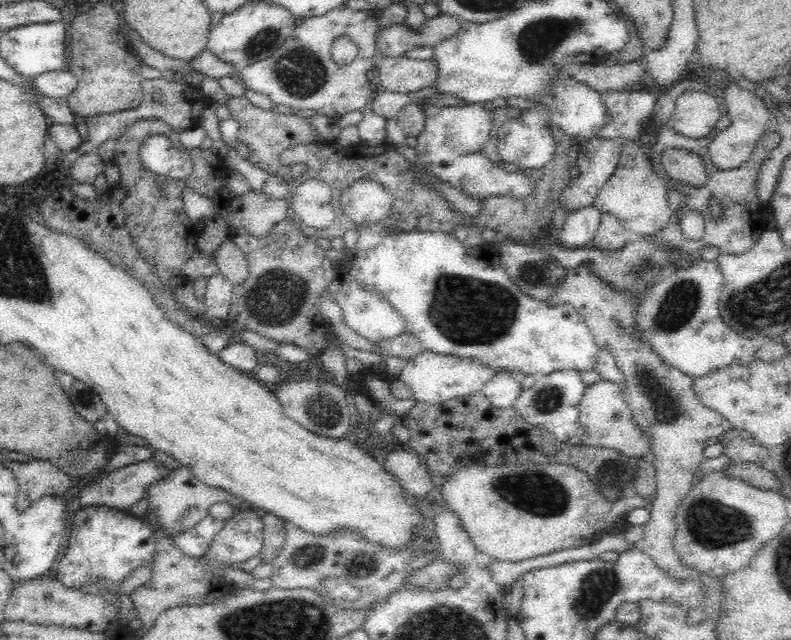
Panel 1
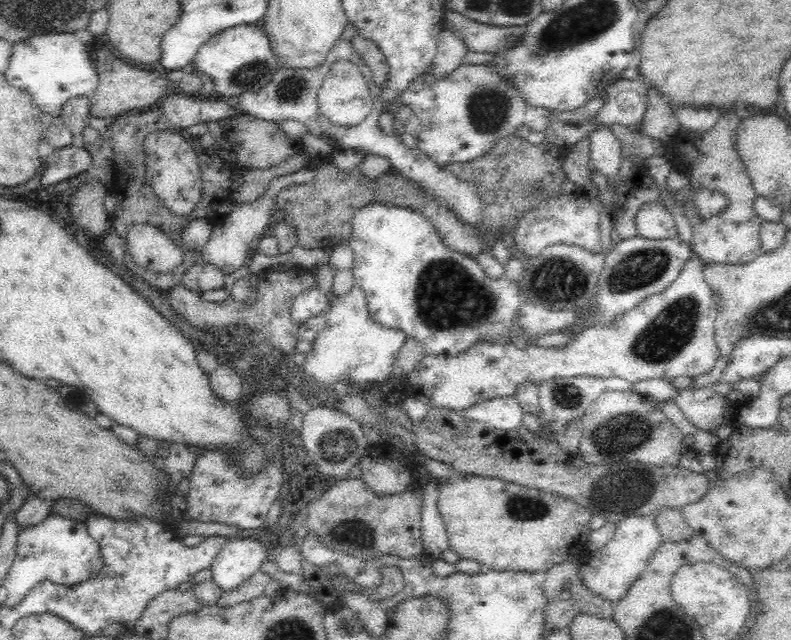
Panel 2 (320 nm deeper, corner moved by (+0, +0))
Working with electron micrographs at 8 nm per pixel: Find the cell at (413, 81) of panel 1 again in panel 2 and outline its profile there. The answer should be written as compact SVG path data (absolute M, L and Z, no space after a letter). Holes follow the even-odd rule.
M444 29L437 44L437 54L432 64L432 75L438 78L450 75L462 64L468 54L464 39L452 29Z

